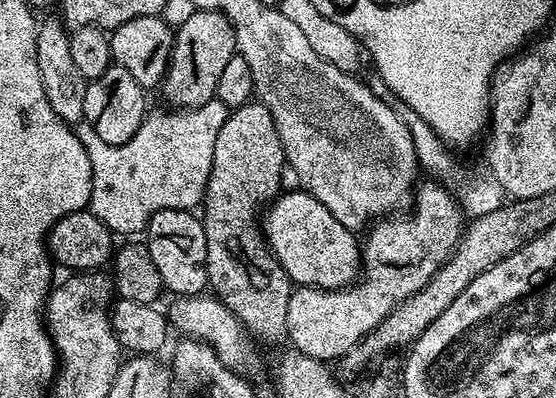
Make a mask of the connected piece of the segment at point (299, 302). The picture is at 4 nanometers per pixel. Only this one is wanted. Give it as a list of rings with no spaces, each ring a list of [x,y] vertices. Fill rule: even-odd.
[[[423,261],[423,265],[415,265],[415,269],[375,269],[375,273],[371,273],[371,277],[360,276],[346,289],[292,288],[289,299],[289,319],[287,320],[287,337],[291,341],[290,344],[299,352],[318,361],[338,362],[360,341],[364,341],[402,301],[409,299],[417,291],[421,291],[421,287],[425,287],[425,283],[429,283],[429,279],[437,270],[439,270],[439,266],[435,261]]]

